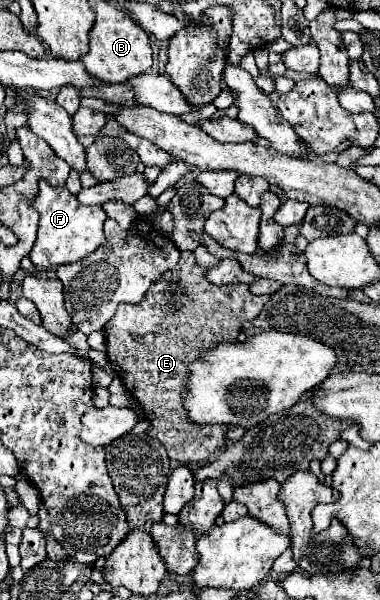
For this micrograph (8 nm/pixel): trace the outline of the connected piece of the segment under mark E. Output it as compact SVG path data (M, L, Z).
M181 251L179 263L163 273L159 281L155 281L141 303L129 305L121 303L117 313L105 323L105 337L107 337L107 359L115 375L123 381L127 391L135 397L135 401L145 409L145 417L151 423L149 435L159 439L171 461L181 465L187 463L203 463L217 451L221 451L227 443L227 429L229 425L195 425L187 417L187 409L183 407L183 399L187 395L187 379L189 379L189 365L203 357L207 351L215 349L221 343L233 343L241 331L245 321L253 321L263 305L269 301L269 295L253 295L249 285L235 283L235 285L213 285L207 281L207 267L197 265L191 251Z

